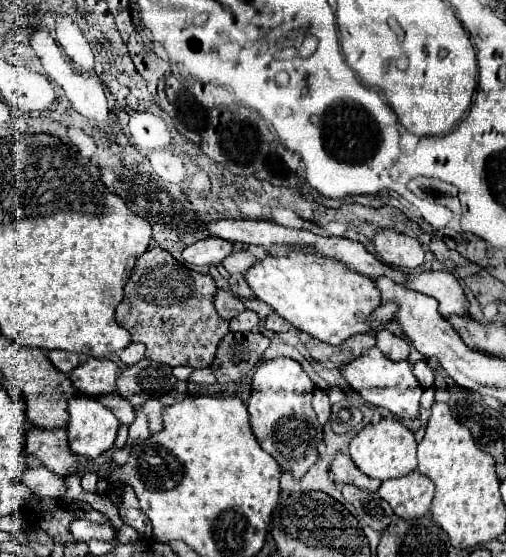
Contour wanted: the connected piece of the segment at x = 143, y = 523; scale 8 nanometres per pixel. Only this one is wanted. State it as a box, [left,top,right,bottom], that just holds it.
[119,484,152,538]

